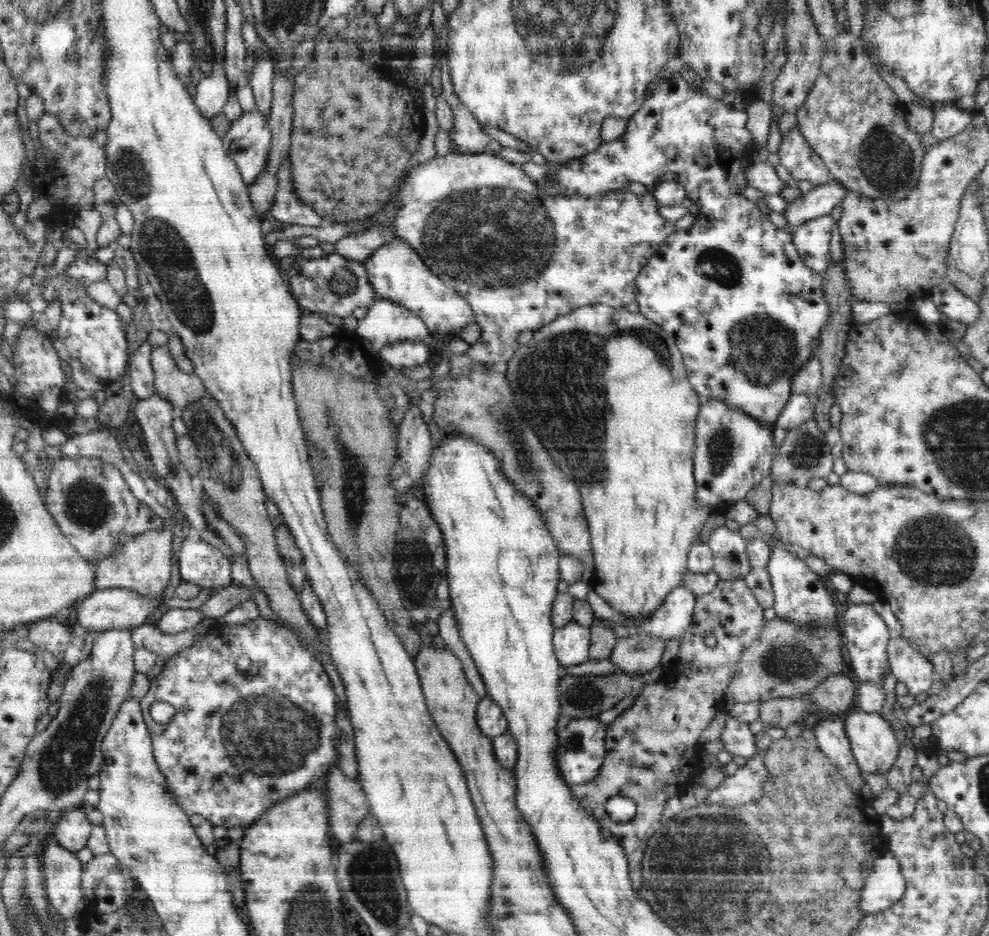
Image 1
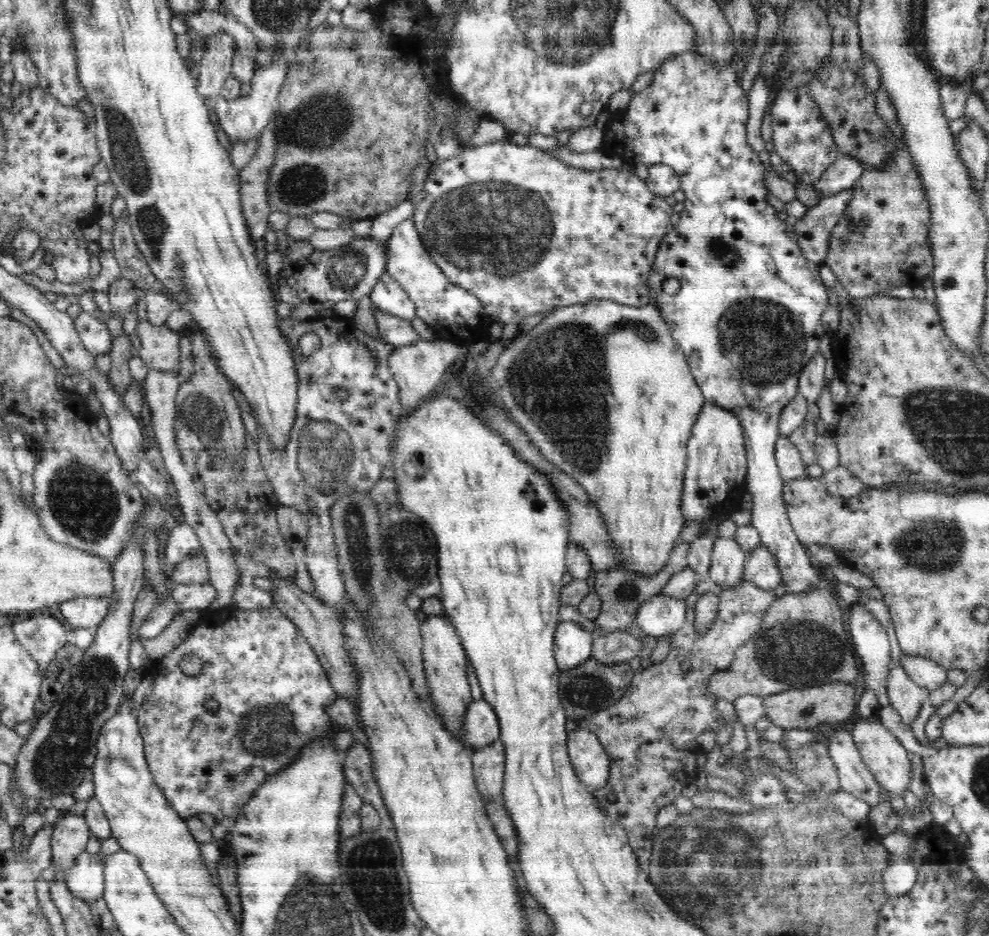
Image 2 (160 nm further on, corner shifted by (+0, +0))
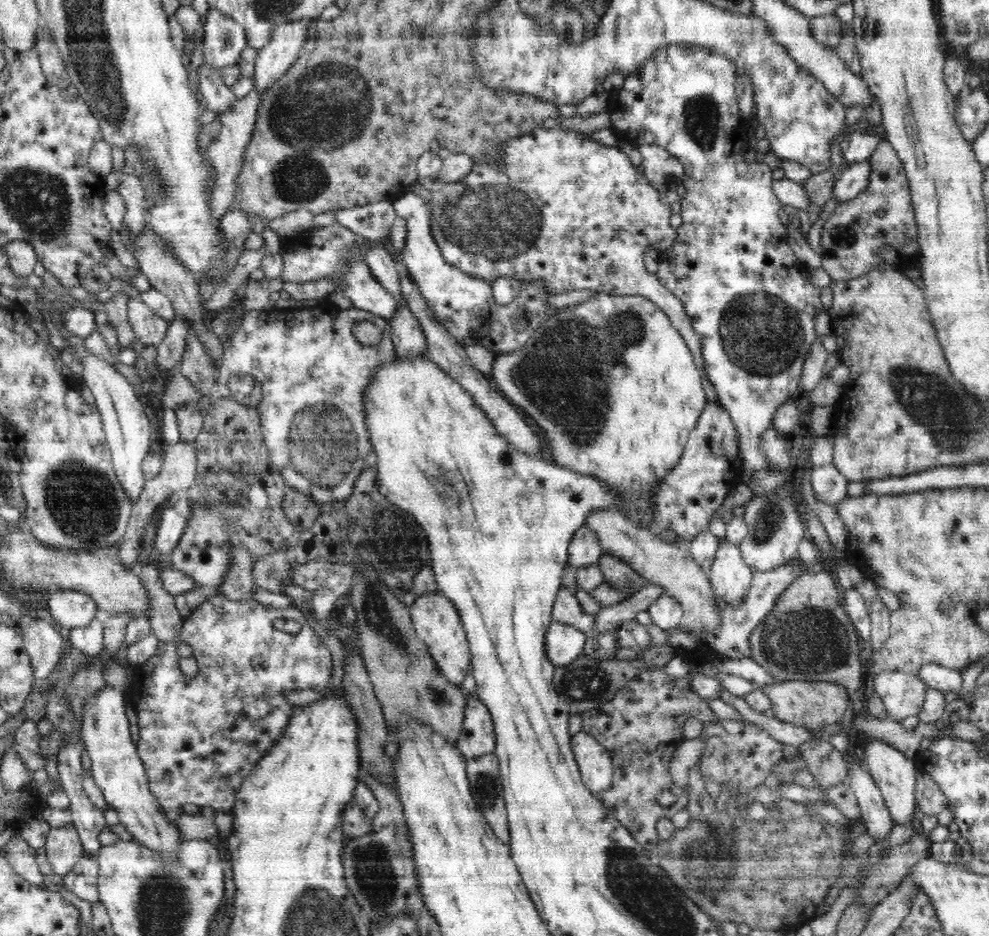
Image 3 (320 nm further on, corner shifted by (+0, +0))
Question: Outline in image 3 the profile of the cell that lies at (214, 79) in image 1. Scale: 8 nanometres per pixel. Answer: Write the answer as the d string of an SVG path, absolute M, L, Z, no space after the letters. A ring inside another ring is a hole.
M211 7L206 14L203 34L203 58L208 66L220 70L223 66L228 66L240 61L240 54L247 46L247 36L245 28L232 18L223 15L219 10Z

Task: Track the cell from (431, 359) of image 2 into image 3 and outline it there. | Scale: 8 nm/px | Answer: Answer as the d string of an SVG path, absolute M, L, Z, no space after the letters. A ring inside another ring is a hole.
M397 298L397 309L389 325L396 357L415 357L424 353L427 355L424 331L412 311L402 306L401 298Z

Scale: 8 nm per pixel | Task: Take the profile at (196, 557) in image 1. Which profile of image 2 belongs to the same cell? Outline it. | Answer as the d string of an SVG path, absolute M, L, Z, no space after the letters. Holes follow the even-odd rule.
M174 523L169 531L164 550L167 567L176 566L186 557L193 557L198 551L202 551L198 535L188 523Z

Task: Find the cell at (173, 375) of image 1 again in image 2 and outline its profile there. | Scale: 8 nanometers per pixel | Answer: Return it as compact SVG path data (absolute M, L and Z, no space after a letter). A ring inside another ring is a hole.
M150 321L137 322L135 333L140 338L139 357L149 369L176 371L180 360L180 334L171 330L167 323L162 326Z

